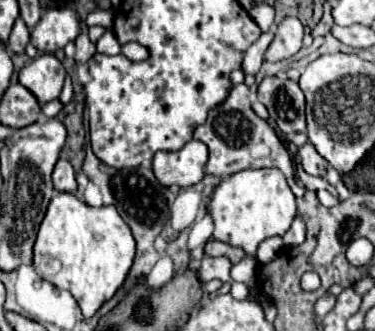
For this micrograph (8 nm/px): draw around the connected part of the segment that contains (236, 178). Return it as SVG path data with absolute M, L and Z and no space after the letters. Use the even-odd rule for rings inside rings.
M249 168L249 170L235 172L215 188L207 204L207 212L211 214L215 224L213 238L245 250L246 257L232 266L230 275L243 277L243 284L247 284L247 288L253 290L257 246L267 238L283 236L289 230L293 218L297 216L295 196L283 172L279 172L279 168L257 168L257 170Z

